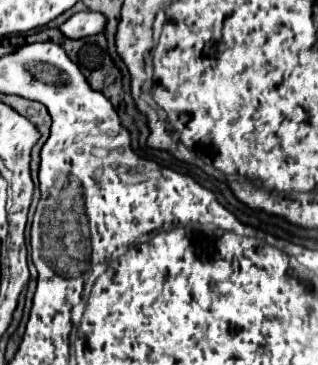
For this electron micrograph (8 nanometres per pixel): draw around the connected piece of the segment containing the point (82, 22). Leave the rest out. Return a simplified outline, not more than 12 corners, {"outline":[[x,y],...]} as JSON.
{"outline":[[78,12],[60,26],[66,38],[102,32],[100,14]]}

